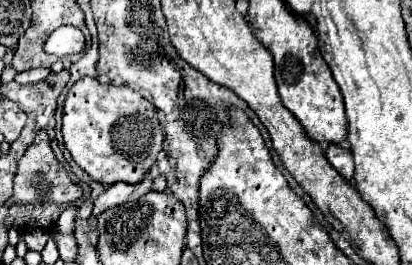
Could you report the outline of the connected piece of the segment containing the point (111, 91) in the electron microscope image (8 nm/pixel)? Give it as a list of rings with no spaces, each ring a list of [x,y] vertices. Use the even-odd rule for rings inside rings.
[[[96,78],[78,80],[64,100],[62,134],[74,162],[96,182],[136,184],[154,166],[162,150],[164,130],[156,108],[128,86],[102,84]]]

